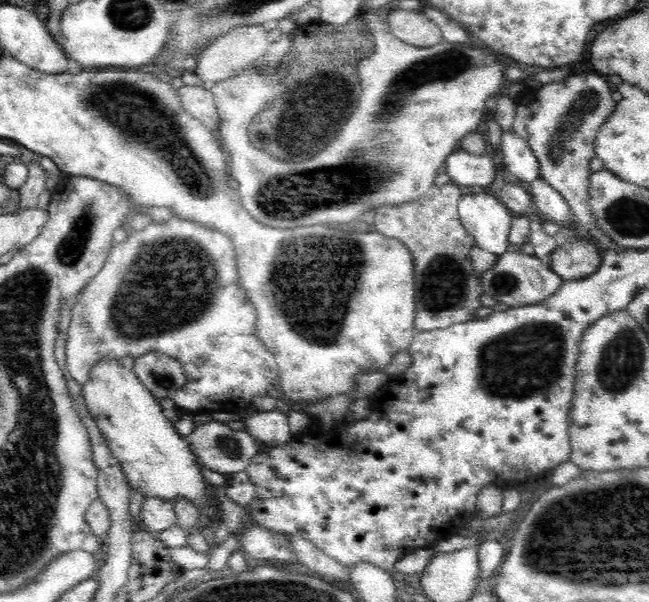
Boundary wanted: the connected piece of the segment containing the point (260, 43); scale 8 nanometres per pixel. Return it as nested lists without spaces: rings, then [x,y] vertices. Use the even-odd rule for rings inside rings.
[[[256,23],[255,25],[237,26],[235,29],[213,40],[200,52],[193,71],[203,82],[203,86],[209,88],[217,82],[229,79],[235,74],[242,72],[248,65],[251,65],[258,58],[264,56],[268,52],[270,45],[268,31],[264,29],[263,24]]]

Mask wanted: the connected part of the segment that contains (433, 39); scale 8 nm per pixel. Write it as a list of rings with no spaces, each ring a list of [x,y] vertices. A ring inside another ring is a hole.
[[[395,8],[383,14],[389,30],[402,42],[428,48],[443,41],[441,27],[428,19],[424,12]]]

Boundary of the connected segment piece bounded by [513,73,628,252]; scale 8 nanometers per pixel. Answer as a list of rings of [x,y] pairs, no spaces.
[[[574,74],[549,84],[531,83],[514,101],[517,112],[513,132],[528,142],[539,160],[541,178],[560,193],[571,208],[571,213],[588,232],[613,252],[626,252],[626,248],[612,243],[597,226],[589,209],[590,161],[594,155],[594,140],[600,126],[618,106],[617,97],[608,87],[608,75]]]

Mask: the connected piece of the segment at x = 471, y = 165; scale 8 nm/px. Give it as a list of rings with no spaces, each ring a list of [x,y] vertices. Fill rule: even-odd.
[[[460,149],[448,156],[442,171],[450,176],[454,185],[485,191],[490,190],[497,173],[494,160],[488,154],[475,156]]]

